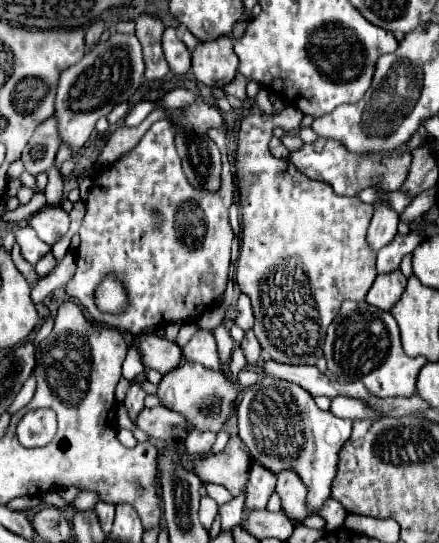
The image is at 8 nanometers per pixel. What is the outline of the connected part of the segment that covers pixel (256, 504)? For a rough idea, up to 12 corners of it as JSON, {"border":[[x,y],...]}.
{"border":[[254,462],[244,508],[266,508],[276,474]]}

